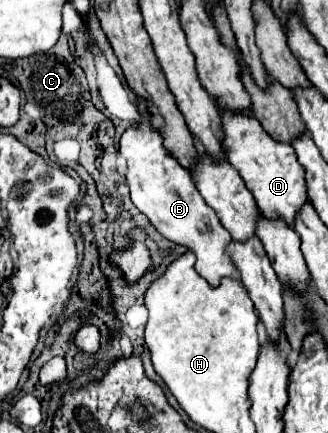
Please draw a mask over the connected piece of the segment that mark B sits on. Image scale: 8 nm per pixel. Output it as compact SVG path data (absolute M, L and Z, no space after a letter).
M136 97L136 101L140 121L124 129L118 143L118 153L128 163L126 185L130 189L130 199L148 217L148 221L156 227L160 235L164 235L172 243L184 245L194 251L196 271L200 271L200 275L208 283L212 283L212 287L216 287L222 277L230 277L236 273L236 267L224 251L230 243L230 235L222 227L216 211L212 211L212 207L204 203L188 171L180 167L180 163L170 155L166 147L162 147L162 135L150 125L152 115L148 113L146 101L142 97Z

